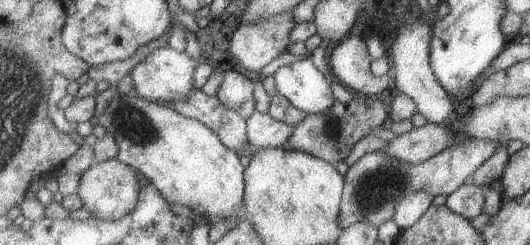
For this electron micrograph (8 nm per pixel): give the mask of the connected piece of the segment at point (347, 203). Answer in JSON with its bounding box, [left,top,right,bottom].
[339,137,500,229]

